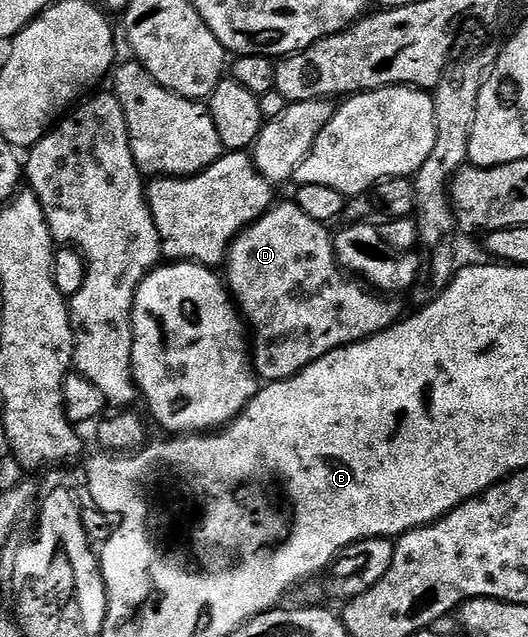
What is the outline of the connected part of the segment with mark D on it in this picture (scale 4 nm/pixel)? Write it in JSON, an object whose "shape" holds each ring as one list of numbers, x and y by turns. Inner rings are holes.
{"shape":[[294,202,288,204,273,203,266,214,262,214,262,218,258,218,250,226,246,226,233,240,232,245,228,247,226,257,226,269,228,268,228,276,226,275,226,287,243,319,246,321,247,327,250,329,250,363,259,379,264,382,273,380,285,380,294,374,298,374,306,366,310,366,314,362,318,362,318,358,322,358,326,354,330,354,339,348,345,348,348,344,357,344,359,340,368,340,374,334,384,332,392,327,393,324,399,324,405,315,403,299,393,298,391,295,377,295,369,285,361,282,355,275,349,274,340,266,340,259,336,257,336,241,333,233,330,231,329,225,322,222,314,222,314,218,310,218,303,212]]}

